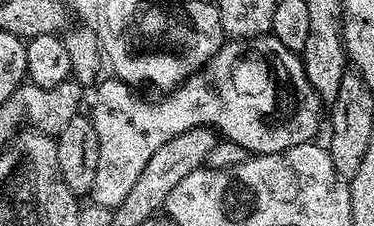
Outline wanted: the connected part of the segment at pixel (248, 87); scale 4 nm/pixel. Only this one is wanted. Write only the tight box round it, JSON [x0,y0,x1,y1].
[88,35,324,210]

